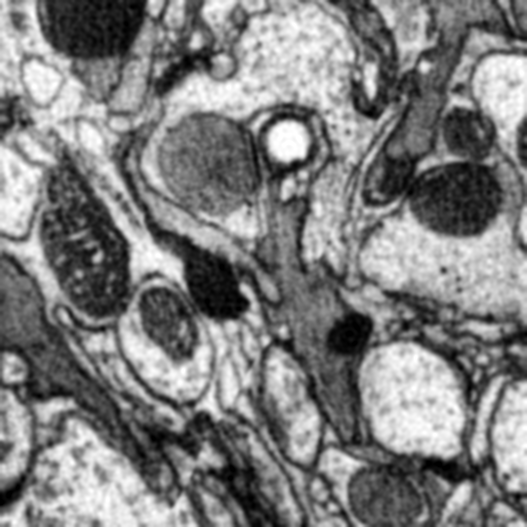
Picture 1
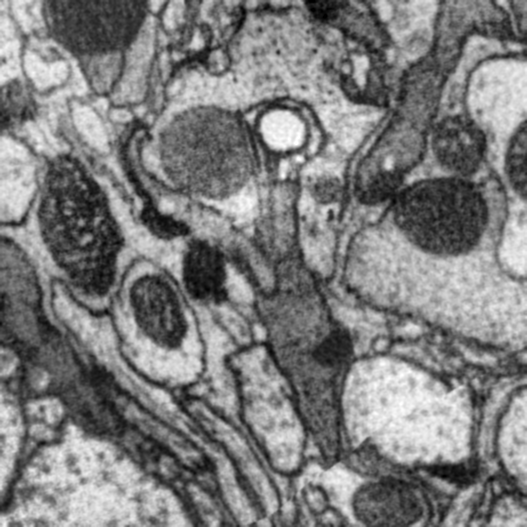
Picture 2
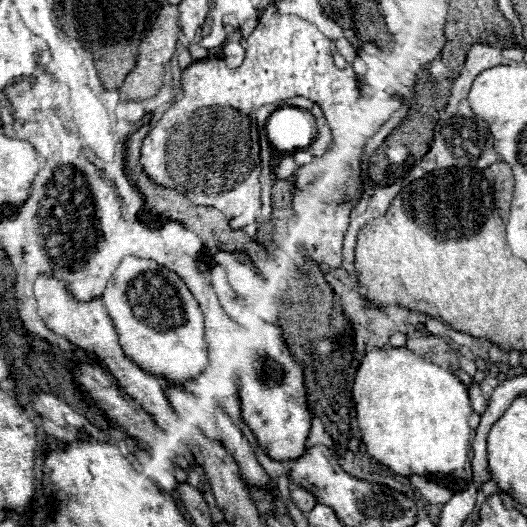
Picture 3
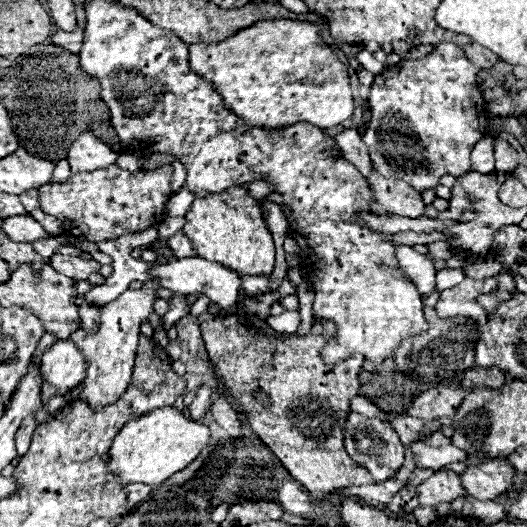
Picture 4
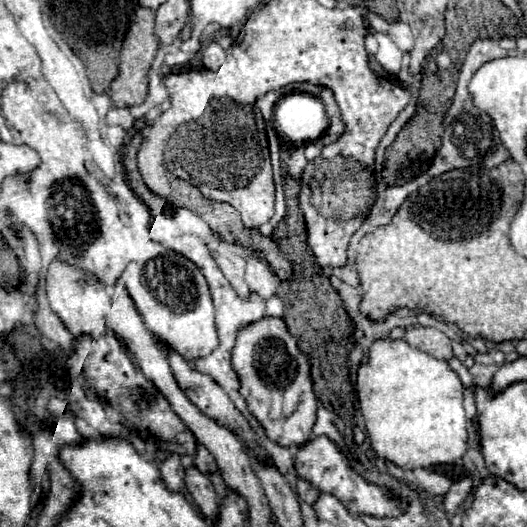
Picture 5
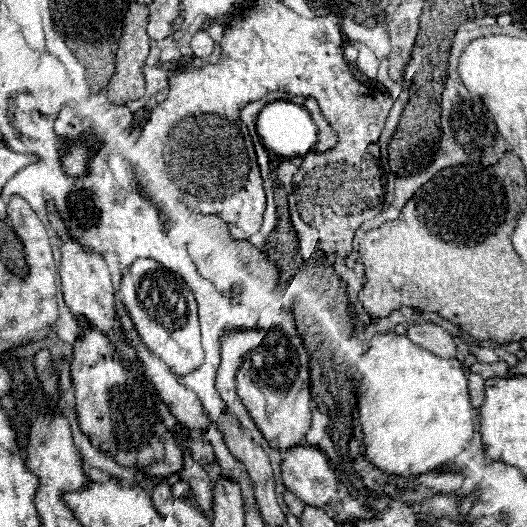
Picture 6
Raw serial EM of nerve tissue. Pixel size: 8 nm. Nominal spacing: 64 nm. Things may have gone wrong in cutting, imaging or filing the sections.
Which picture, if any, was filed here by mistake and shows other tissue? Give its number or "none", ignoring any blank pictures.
4

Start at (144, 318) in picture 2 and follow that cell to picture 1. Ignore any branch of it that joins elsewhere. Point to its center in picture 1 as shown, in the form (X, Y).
(167, 346)

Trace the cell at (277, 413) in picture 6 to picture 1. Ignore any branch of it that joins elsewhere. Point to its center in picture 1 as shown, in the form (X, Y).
(287, 397)

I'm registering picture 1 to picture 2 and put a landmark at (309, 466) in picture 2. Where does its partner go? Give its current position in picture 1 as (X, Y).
(325, 449)

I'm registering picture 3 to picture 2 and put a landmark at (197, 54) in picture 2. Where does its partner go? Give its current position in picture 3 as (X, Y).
(217, 49)

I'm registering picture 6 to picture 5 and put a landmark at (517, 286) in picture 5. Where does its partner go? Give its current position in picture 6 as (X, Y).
(521, 289)

